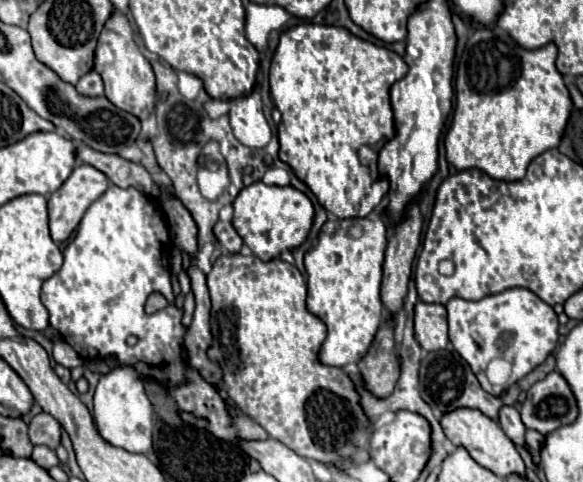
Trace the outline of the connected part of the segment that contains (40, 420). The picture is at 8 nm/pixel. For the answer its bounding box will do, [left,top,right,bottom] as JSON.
[28,411,62,451]

